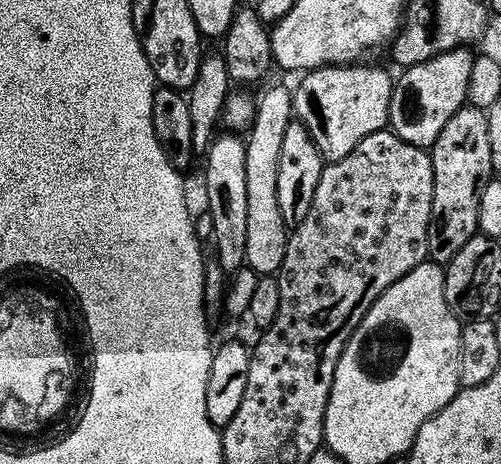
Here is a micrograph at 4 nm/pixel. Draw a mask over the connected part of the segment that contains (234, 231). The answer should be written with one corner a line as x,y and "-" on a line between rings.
240,134
217,135
208,146
204,161
204,200
206,211
213,223
211,243
216,243
216,260
227,270
245,267
246,264
246,140

